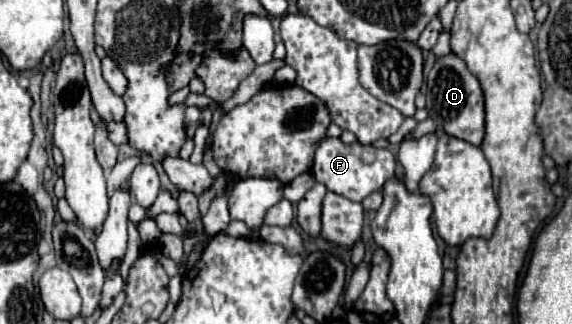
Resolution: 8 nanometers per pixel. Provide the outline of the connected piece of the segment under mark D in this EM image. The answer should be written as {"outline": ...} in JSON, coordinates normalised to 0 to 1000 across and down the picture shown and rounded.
{"outline":[[[794,164],[769,176],[755,219],[748,225],[748,275],[745,275],[745,336],[752,361],[776,392],[776,404],[790,423],[811,429],[832,454],[843,448],[850,386],[846,386],[846,281],[839,250],[815,213],[811,188]]]}

